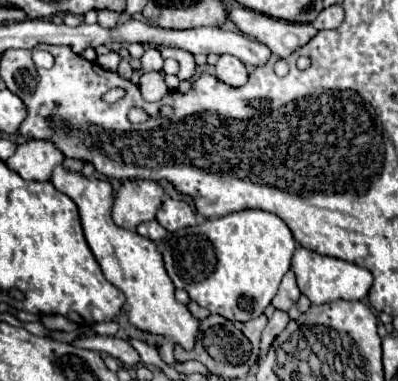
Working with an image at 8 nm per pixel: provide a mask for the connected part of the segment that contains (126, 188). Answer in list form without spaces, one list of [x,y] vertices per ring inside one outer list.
[[[123,181],[119,191],[115,193],[113,221],[133,231],[139,223],[153,221],[155,211],[161,207],[163,187],[153,181]]]

